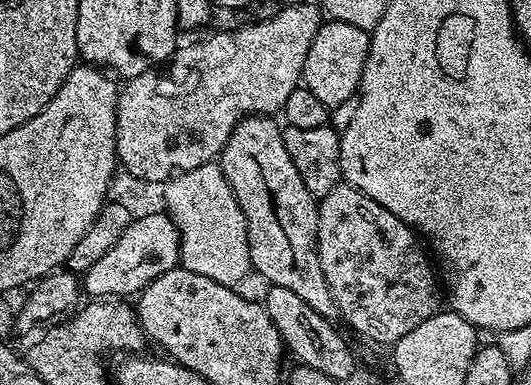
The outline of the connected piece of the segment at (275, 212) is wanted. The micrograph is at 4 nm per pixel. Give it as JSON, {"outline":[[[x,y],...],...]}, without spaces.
{"outline":[[[266,114],[240,121],[224,146],[220,165],[247,220],[251,269],[258,271],[267,285],[292,290],[316,314],[337,321],[338,307],[320,270],[318,200],[306,189],[296,166],[292,166],[292,158],[288,158],[288,150],[284,150],[279,121]]]}

